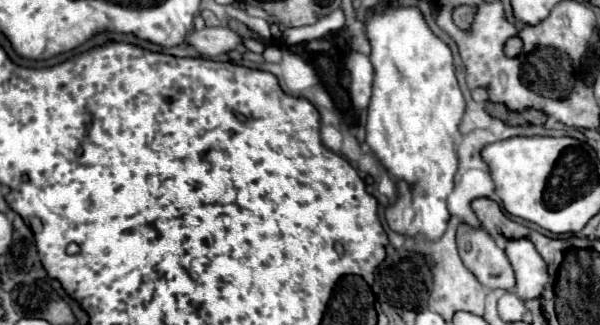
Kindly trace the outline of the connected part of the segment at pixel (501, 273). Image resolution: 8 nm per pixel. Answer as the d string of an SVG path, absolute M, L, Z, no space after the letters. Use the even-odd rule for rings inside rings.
M461 225L457 233L457 247L463 265L479 279L487 289L513 291L515 275L503 249L495 245L487 231Z

